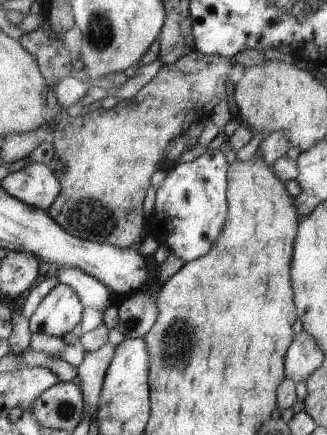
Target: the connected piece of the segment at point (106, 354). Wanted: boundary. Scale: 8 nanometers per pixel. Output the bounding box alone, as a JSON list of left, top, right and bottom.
[78,343,116,419]

